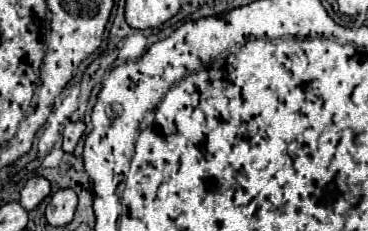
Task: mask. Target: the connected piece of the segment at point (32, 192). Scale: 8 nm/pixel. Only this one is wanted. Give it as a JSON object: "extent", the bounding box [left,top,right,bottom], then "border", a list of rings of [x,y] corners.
{"extent":[19,176,51,210],"border":[[[35,176],[31,178],[25,188],[21,190],[21,200],[19,204],[25,208],[25,210],[33,210],[35,206],[39,206],[43,202],[43,198],[47,198],[51,192],[51,184],[43,178],[43,176]]]}

